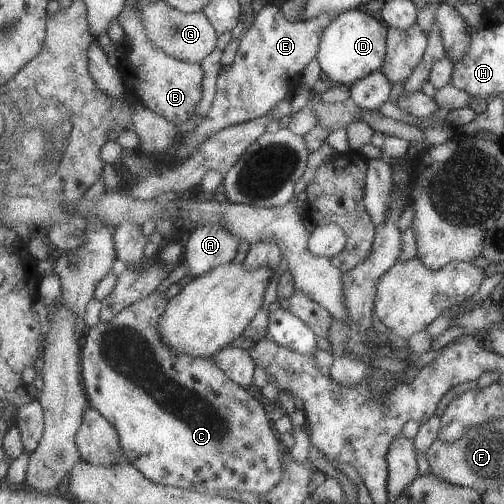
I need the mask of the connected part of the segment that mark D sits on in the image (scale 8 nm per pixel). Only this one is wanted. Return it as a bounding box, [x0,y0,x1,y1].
[316,9,388,87]

